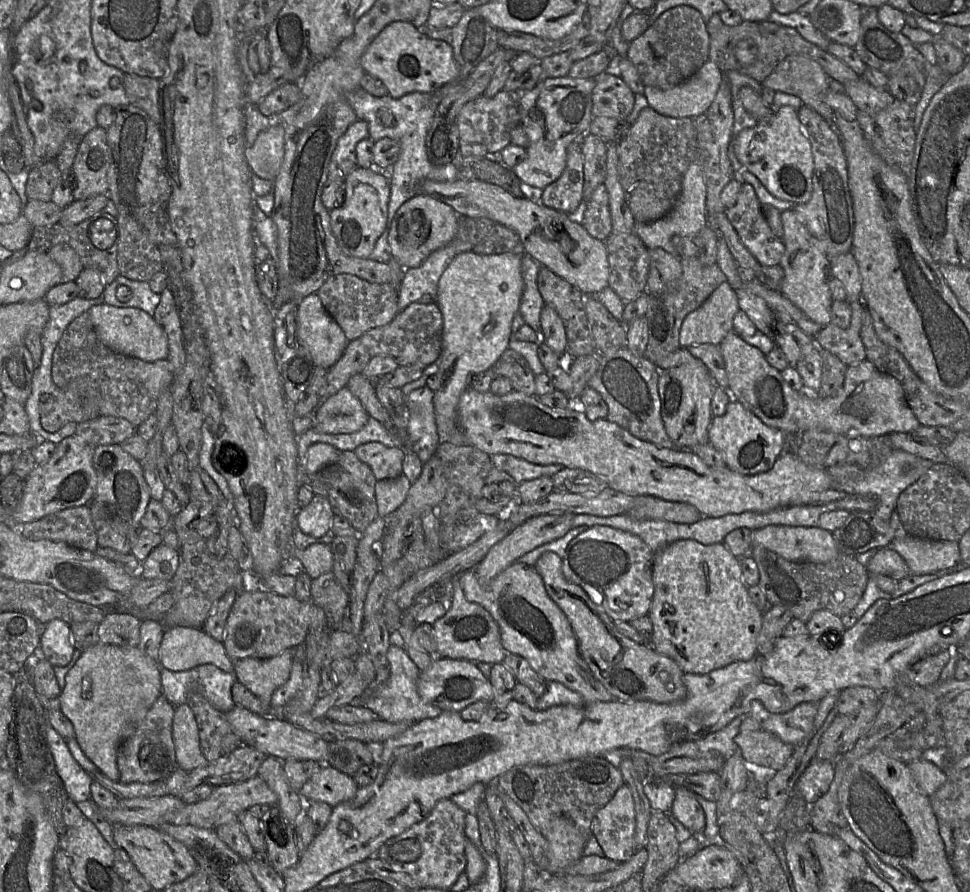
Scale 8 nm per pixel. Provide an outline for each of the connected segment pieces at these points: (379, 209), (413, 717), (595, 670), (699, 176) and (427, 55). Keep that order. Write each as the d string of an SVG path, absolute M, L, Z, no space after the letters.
M357 166L347 176L343 203L329 212L332 232L344 253L358 258L370 257L386 226L389 199L390 180L382 170Z
M392 643L387 651L390 666L389 679L381 684L374 684L371 690L366 689L363 695L355 698L351 705L364 706L375 712L378 719L389 723L418 722L424 719L436 718L442 710L421 699L417 691L420 671L410 659L406 651L396 643Z
M546 552L537 560L535 570L542 577L550 598L569 620L577 638L579 652L593 676L615 699L623 702L652 701L673 703L686 697L683 670L671 658L657 653L650 645L637 643L620 633L600 605L596 604L578 585L566 579L562 559L554 552Z
M699 157L687 169L681 192L670 212L664 217L648 223L635 223L635 233L648 249L662 248L665 251L682 258L672 242L673 236L690 236L698 233L708 225L706 213L706 184Z
M394 21L384 27L366 48L361 65L367 73L381 80L394 98L414 91L432 93L459 77L452 46L427 36L406 21Z

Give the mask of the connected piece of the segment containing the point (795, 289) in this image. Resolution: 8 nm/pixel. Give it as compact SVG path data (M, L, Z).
M793 209L781 213L784 234L782 241L785 245L780 266L784 270L780 292L797 306L811 320L824 327L831 322L832 295L830 281L832 275L831 262L826 254L818 247L818 242L799 221Z

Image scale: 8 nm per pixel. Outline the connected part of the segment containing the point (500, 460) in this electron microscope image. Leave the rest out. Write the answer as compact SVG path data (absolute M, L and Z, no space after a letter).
M508 454L490 455L490 460L495 468L507 472L516 486L542 476L553 477L563 468L559 464L537 465Z

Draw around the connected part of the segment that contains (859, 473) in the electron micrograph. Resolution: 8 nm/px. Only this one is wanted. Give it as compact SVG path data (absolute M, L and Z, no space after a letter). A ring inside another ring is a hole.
M893 450L886 460L871 470L863 470L854 465L837 465L827 469L836 482L836 489L847 494L872 494L879 499L879 504L873 514L878 518L889 521L896 509L899 495L923 476L934 463L902 450Z

